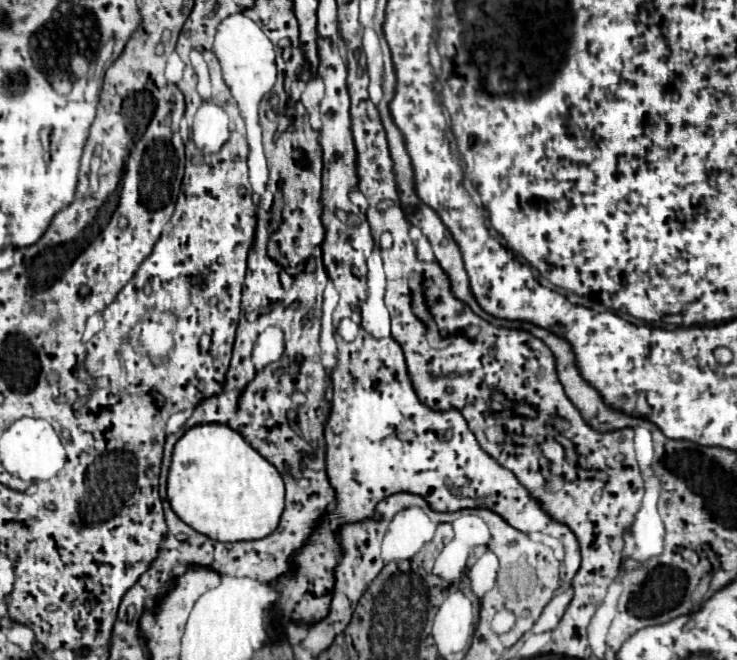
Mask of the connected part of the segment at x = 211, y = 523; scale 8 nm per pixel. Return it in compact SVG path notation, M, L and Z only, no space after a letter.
M199 424L187 430L175 444L173 462L169 468L167 496L173 512L193 530L219 542L239 542L265 538L279 526L285 486L277 468L269 464L251 444L247 444L241 434L223 424Z

